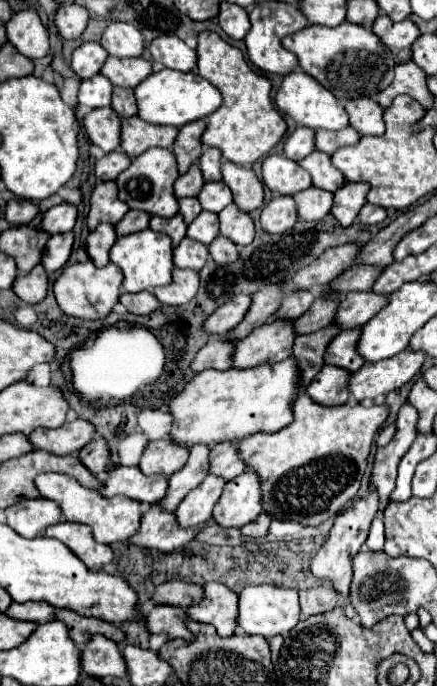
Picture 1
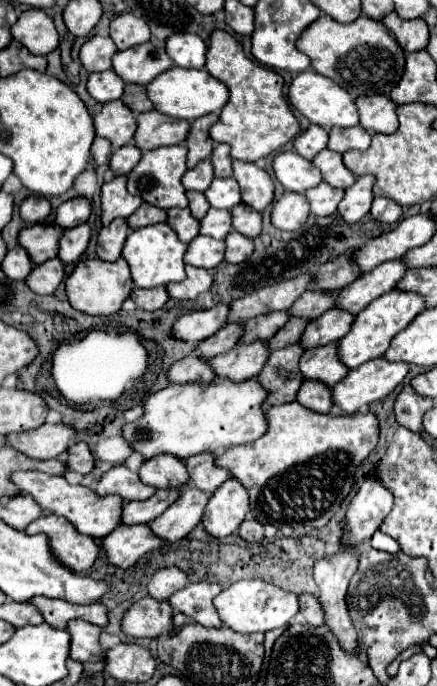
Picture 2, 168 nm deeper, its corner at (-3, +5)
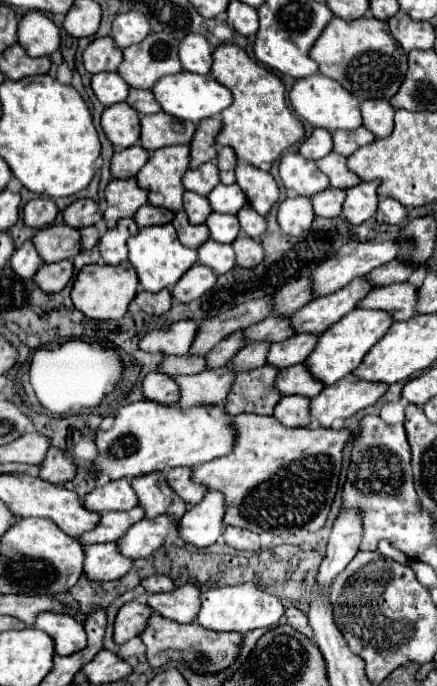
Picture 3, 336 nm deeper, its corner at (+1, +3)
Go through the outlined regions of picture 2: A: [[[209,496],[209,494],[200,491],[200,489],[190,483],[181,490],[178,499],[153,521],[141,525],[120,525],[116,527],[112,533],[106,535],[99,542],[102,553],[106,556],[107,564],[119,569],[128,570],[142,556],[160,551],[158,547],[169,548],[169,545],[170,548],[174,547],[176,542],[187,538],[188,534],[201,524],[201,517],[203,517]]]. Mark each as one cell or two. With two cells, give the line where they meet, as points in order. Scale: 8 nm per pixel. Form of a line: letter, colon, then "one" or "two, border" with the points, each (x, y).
A: two, border (147, 523), (150, 530), (166, 546)

